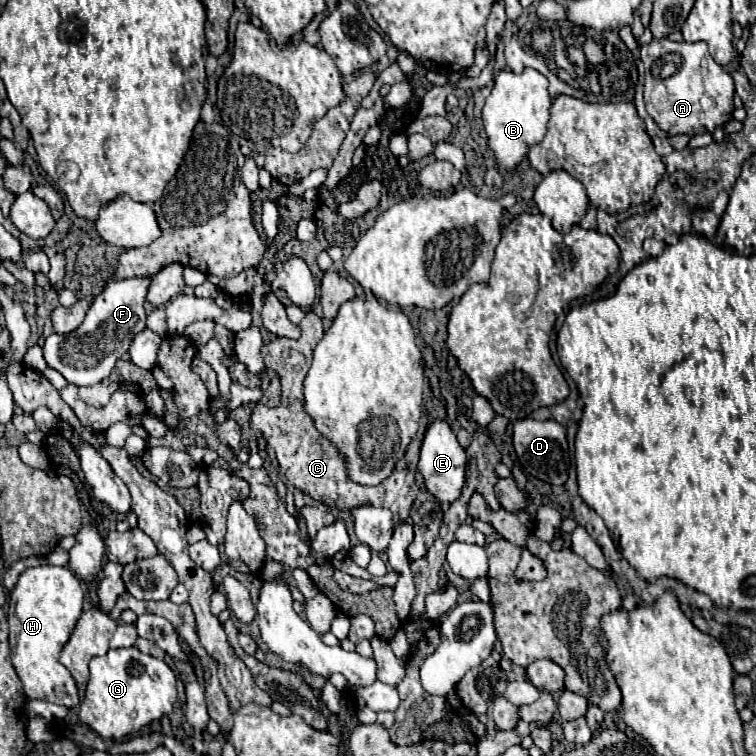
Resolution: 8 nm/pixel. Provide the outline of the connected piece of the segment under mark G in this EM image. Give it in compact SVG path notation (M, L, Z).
M137 647L109 649L107 655L93 657L89 669L91 675L79 717L103 739L119 741L173 711L173 703L177 701L177 676L163 659L141 653Z

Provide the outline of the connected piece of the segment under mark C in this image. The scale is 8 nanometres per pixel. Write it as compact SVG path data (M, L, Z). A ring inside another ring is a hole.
M313 311L305 315L301 321L301 337L295 339L283 339L283 337L273 337L269 343L261 347L261 357L265 361L265 369L273 369L279 379L281 379L281 405L275 409L269 407L257 407L253 417L251 417L251 427L261 431L273 447L279 467L285 475L285 479L307 493L309 497L337 509L355 509L359 505L381 505L387 507L393 513L395 527L401 523L407 523L411 505L419 493L419 487L415 485L415 473L411 469L393 469L393 473L381 481L379 485L359 485L349 479L347 473L347 461L339 453L339 449L323 437L317 427L313 417L305 411L305 397L303 397L303 381L305 375L311 367L313 359L313 349L315 345L323 339L323 323L321 317L317 317Z

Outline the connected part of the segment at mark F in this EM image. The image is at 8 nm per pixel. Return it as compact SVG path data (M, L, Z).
M149 279L111 281L91 303L85 321L67 335L51 333L43 345L43 357L49 367L59 371L69 383L78 387L95 385L109 377L115 361L123 357L133 337L145 329L145 295Z

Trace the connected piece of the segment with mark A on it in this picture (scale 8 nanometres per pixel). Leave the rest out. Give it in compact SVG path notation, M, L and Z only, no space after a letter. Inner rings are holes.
M655 39L641 45L639 57L645 65L645 103L653 121L669 135L713 133L733 113L733 79L713 61L703 41L685 43Z

